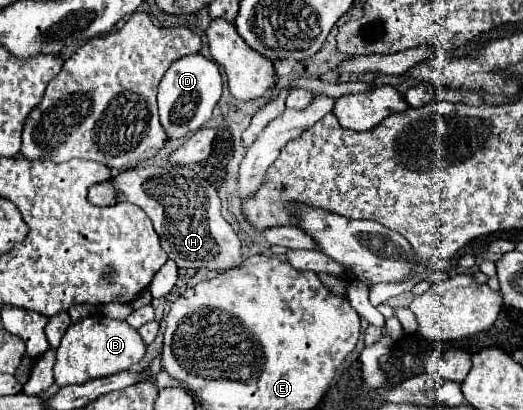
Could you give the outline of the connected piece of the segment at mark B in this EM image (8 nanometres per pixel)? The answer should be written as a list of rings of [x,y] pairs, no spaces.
[[[87,316],[79,324],[71,324],[61,338],[55,362],[55,384],[83,384],[87,380],[105,378],[127,370],[131,364],[139,362],[145,354],[145,344],[135,328],[127,322],[111,320],[105,316]]]

